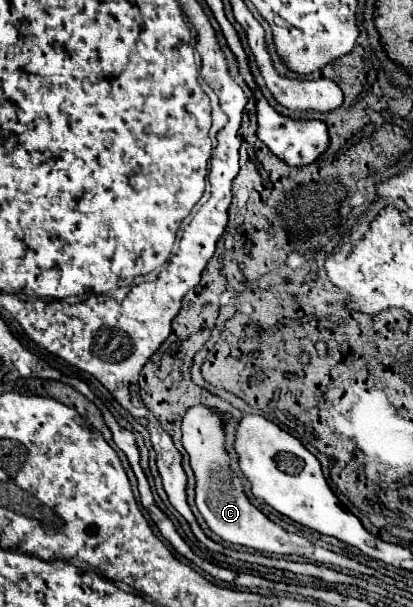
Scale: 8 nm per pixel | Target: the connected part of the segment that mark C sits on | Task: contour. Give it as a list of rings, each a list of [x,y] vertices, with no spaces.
[[[193,406],[187,410],[183,418],[183,448],[187,450],[191,458],[191,468],[197,478],[197,488],[195,488],[197,490],[197,508],[213,534],[217,534],[223,542],[247,546],[247,548],[253,548],[269,556],[271,554],[279,554],[279,556],[293,554],[293,556],[301,556],[310,562],[320,562],[327,566],[337,566],[337,568],[347,568],[347,570],[353,568],[355,572],[363,570],[363,566],[357,564],[355,560],[335,554],[331,550],[325,550],[309,542],[303,536],[289,534],[279,524],[263,516],[245,496],[241,478],[235,472],[231,472],[229,456],[223,448],[223,440],[225,440],[223,426],[215,410],[209,410],[207,406]]]

